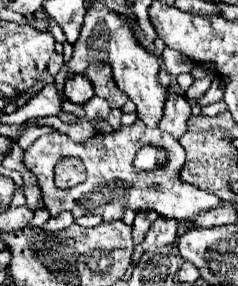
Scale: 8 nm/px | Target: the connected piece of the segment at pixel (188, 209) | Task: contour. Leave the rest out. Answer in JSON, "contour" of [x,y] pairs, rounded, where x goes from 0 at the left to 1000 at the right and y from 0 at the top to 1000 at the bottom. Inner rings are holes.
{"contour":[[[571,420],[555,441],[521,441],[496,462],[395,469],[361,497],[311,497],[294,476],[227,455],[193,476],[168,476],[134,503],[134,517],[118,517],[118,531],[101,531],[101,552],[109,552],[118,594],[160,622],[160,657],[176,671],[185,727],[210,741],[218,762],[244,755],[261,734],[286,734],[311,755],[420,748],[437,762],[437,776],[479,776],[479,769],[521,762],[529,727],[546,727],[563,741],[630,741],[639,734],[664,755],[731,762],[731,769],[664,769],[630,797],[630,811],[597,853],[605,881],[630,881],[639,867],[731,853],[731,839],[748,825],[756,769],[807,769],[807,755],[891,734],[933,706],[899,678],[849,671],[840,657],[756,636],[748,587],[765,587],[765,573],[782,566],[773,517],[723,469],[706,469],[672,448],[622,448],[622,441],[605,441],[597,420]],[[605,503],[672,503],[681,517],[706,517],[706,573],[689,587],[672,587],[672,601],[571,601],[571,587],[555,587],[555,559],[563,559],[580,517]],[[252,545],[328,545],[361,580],[370,629],[353,629],[336,650],[311,650],[286,664],[235,657],[227,629],[218,629],[218,601],[227,601],[227,580],[252,566]]]}

